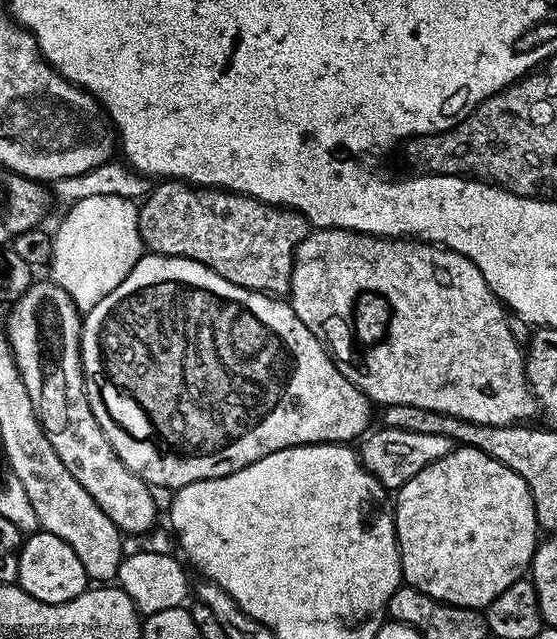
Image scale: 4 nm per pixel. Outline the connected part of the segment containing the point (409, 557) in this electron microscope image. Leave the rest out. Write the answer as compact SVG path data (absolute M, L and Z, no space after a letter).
M455 446L454 450L449 451L444 457L440 457L440 461L432 461L432 465L420 469L420 473L416 473L416 477L412 477L405 485L397 488L392 506L405 586L414 587L420 593L424 593L436 601L451 603L457 607L485 609L492 601L496 601L496 597L500 597L500 593L504 593L504 589L508 589L508 585L512 585L529 572L530 563L534 559L534 551L540 542L540 528L529 485L516 473L512 473L512 469L508 469L508 465L496 461L488 453L481 451L479 447Z

